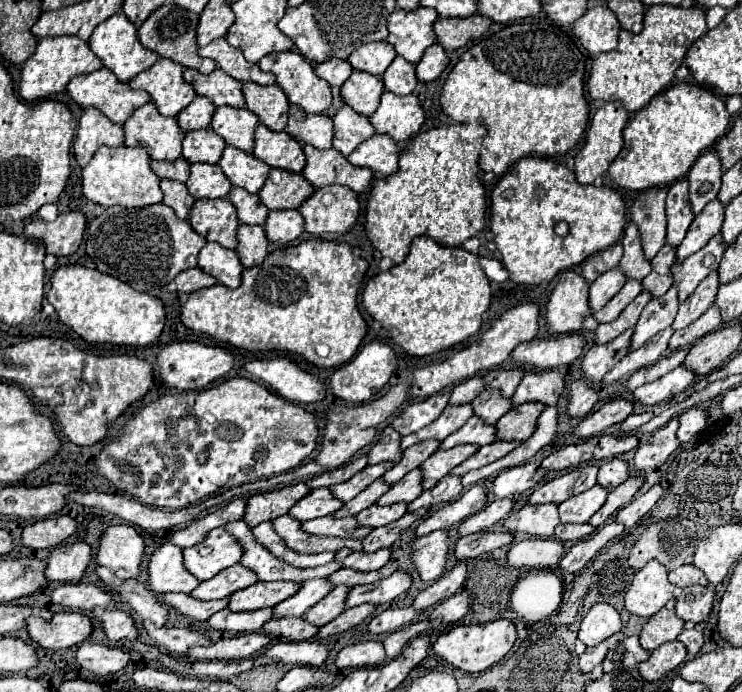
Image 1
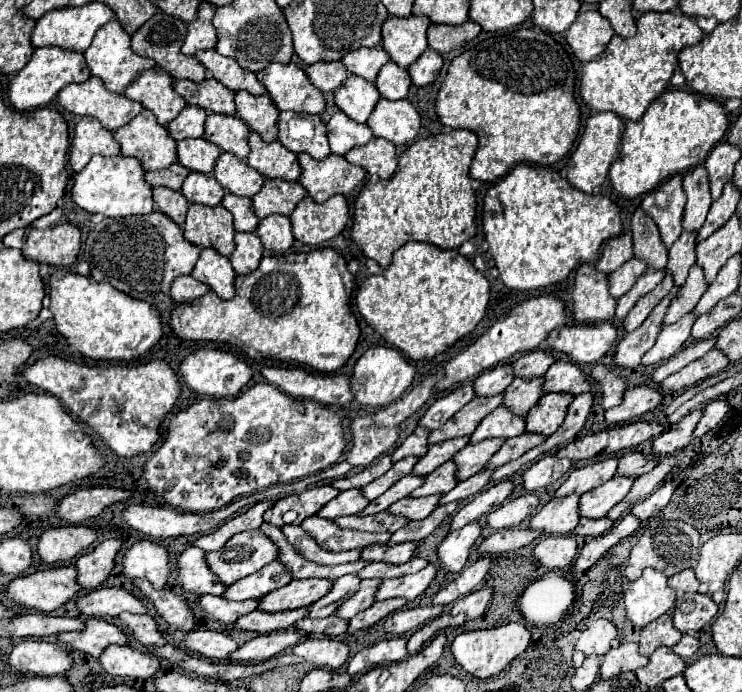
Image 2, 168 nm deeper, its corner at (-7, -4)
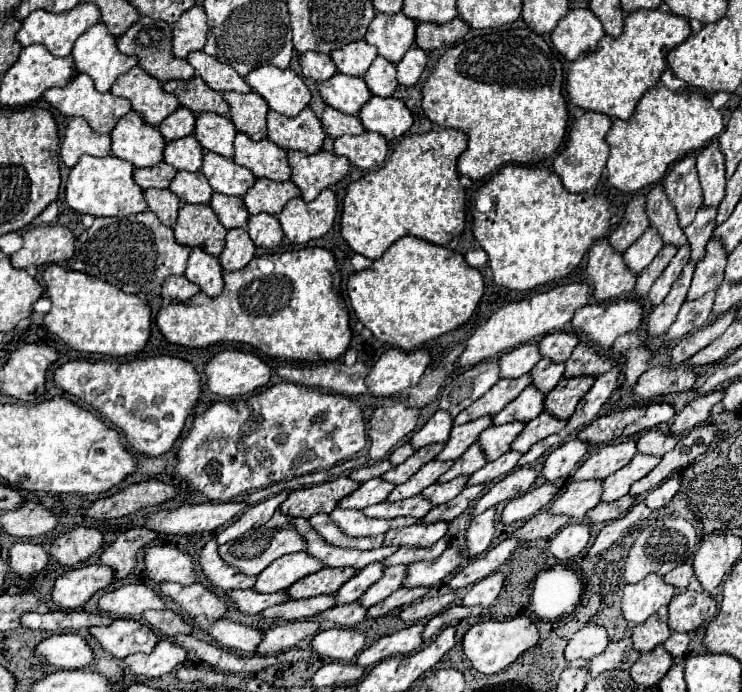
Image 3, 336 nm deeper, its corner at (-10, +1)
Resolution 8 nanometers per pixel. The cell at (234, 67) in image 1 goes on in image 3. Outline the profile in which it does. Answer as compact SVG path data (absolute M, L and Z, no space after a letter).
M192 51L186 59L196 69L196 75L200 75L216 91L252 91L248 83L244 83L244 77L232 71L232 67L220 63L218 59L210 59L210 55L204 55L202 51Z

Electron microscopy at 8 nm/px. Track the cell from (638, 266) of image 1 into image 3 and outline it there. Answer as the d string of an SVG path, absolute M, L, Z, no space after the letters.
M660 185L650 189L650 193L646 195L646 215L648 215L650 227L654 227L658 231L658 235L664 241L664 245L682 247L682 245L688 243L684 231L678 225L676 211L668 203L668 199L666 199L666 195L664 195Z

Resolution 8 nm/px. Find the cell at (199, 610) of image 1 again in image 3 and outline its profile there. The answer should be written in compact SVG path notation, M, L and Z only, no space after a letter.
M244 589L244 591L228 591L226 597L236 605L238 611L242 611L246 615L256 615L266 607L272 607L272 605L288 601L286 591L262 595L262 593L256 593L254 589Z

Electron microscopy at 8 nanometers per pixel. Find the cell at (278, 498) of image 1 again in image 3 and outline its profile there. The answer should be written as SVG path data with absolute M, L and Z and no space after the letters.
M338 477L334 481L326 481L322 485L312 485L306 489L292 491L290 497L280 505L280 511L292 517L304 517L310 519L316 513L328 513L336 507L336 503L350 495L360 483L348 479L348 477Z

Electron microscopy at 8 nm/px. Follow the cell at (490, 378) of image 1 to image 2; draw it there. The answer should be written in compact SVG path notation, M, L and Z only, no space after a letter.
M533 350L529 354L519 356L513 362L515 376L525 376L525 378L537 378L547 372L547 368L555 362L555 356L545 352L545 350Z

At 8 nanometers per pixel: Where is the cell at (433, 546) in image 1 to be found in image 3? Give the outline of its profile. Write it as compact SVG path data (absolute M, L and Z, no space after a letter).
M486 509L482 515L476 515L470 521L470 527L466 531L468 557L478 557L488 549L494 537L494 519L496 519L496 509Z

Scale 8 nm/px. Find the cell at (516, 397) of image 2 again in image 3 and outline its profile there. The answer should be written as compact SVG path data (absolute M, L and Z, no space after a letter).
M540 359L528 375L532 377L534 387L540 387L540 391L550 393L556 387L556 383L562 379L562 373L564 365L556 365L550 359Z

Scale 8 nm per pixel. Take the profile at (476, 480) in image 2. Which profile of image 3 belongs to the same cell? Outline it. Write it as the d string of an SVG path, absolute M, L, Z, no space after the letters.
M508 451L508 453L504 453L500 459L486 463L480 471L476 471L474 475L470 475L470 479L468 479L466 485L468 485L468 487L470 487L470 485L478 485L478 483L484 485L484 483L490 483L490 481L494 481L494 479L510 473L510 471L516 467L516 463L518 463L520 457L522 457L522 453L518 453L518 451Z

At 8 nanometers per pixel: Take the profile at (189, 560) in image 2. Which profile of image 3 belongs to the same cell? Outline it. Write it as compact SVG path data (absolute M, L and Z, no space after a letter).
M212 539L208 541L202 551L200 551L200 567L204 577L218 589L222 591L230 591L230 589L250 589L256 581L256 577L244 575L240 571L236 571L234 567L230 567L228 563L222 561L222 557L218 555L218 543Z

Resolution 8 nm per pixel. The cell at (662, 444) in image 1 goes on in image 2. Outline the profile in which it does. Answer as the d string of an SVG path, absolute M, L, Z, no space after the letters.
M693 410L687 416L683 416L677 424L671 424L665 432L661 432L653 442L653 456L663 458L663 456L671 456L679 448L685 448L691 442L693 430L701 420L701 416L703 410Z

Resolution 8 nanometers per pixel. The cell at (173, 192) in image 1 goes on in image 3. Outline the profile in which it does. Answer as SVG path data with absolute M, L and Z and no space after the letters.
M146 189L144 197L148 201L148 209L154 211L164 225L174 227L180 211L180 199L172 195L170 189Z

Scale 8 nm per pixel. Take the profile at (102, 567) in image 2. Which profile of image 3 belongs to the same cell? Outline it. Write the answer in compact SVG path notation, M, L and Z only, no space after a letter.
M134 527L124 531L112 545L104 547L100 555L100 563L114 569L116 579L124 579L136 567L138 549L146 547L156 539L156 531L148 527Z

